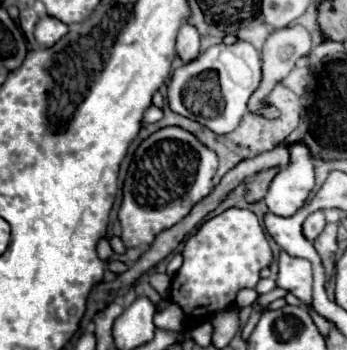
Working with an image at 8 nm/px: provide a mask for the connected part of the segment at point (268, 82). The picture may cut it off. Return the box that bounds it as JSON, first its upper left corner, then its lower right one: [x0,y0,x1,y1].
[248,25,312,113]

